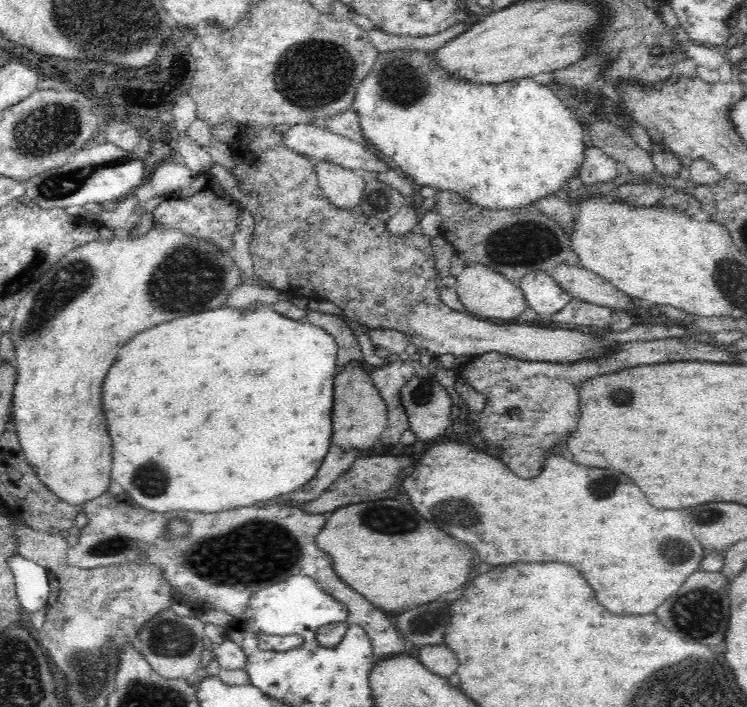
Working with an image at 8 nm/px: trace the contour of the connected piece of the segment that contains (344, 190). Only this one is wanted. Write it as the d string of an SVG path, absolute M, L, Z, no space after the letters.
M320 162L316 168L320 187L332 203L342 208L359 204L365 188L362 176L332 162Z

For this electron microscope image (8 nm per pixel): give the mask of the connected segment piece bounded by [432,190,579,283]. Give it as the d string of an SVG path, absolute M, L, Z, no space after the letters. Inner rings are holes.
M440 190L434 197L438 202L432 209L442 215L439 235L452 244L466 265L480 261L519 283L528 272L550 272L557 264L562 263L579 264L568 232L552 217L542 214L536 202L516 208L490 209L480 207L478 203L452 190Z

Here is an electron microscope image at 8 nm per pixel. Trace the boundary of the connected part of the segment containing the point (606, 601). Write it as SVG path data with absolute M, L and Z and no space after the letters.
M444 440L424 450L412 474L400 479L399 488L406 492L410 504L422 518L460 540L468 540L478 550L482 562L494 566L514 562L564 562L586 578L596 600L610 612L654 612L690 574L699 571L705 555L692 532L690 516L684 510L654 508L626 474L612 468L580 466L560 454L548 454L538 476L520 478L500 458L474 448L470 442Z

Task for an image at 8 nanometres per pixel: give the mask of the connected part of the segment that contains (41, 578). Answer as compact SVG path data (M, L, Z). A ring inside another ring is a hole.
M18 553L9 554L5 559L15 577L17 598L23 612L40 612L40 608L47 607L51 589L46 569Z

